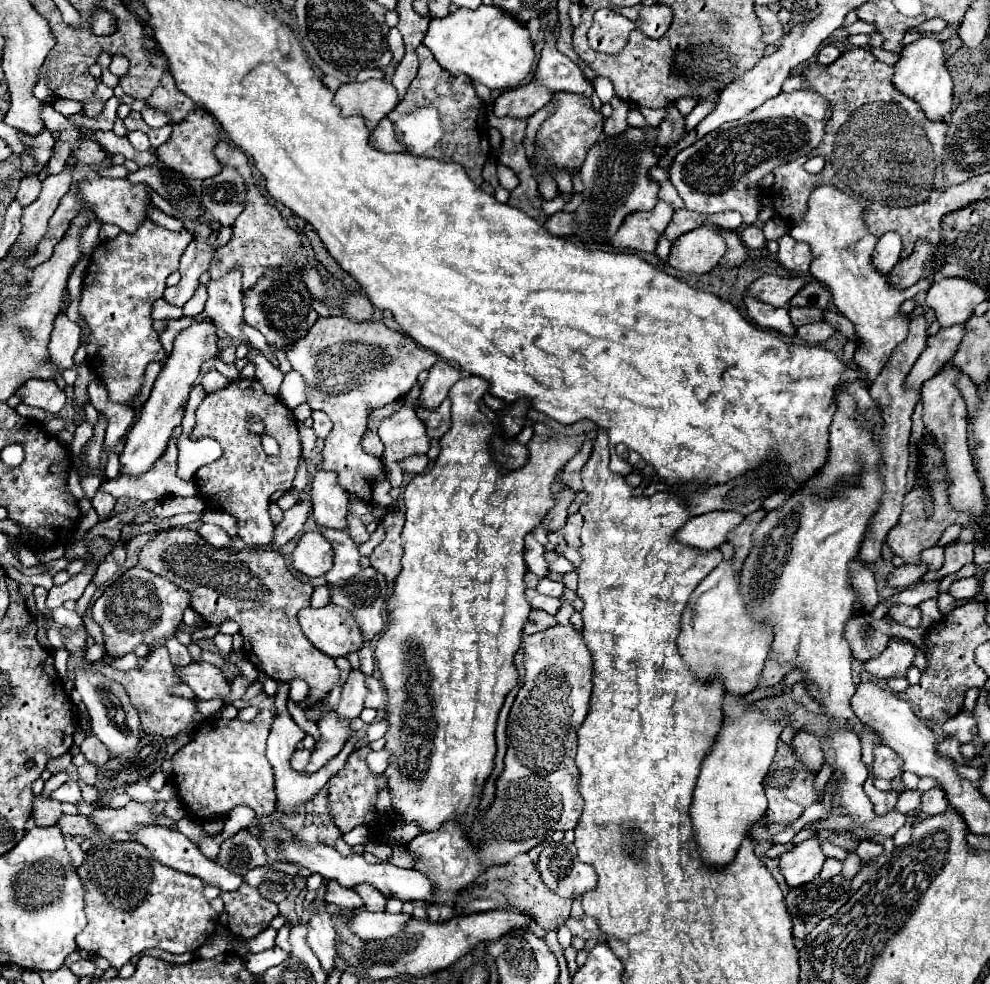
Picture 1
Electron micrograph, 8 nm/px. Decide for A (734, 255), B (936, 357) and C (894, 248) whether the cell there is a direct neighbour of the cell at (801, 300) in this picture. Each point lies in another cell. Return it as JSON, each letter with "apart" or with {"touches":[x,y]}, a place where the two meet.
{"A":"apart","B":"apart","C":"apart"}

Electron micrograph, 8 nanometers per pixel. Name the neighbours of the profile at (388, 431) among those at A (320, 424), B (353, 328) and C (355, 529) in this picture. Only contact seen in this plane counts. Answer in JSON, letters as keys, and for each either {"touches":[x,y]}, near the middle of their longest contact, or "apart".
{"A":"apart","B":{"touches":[409,392]},"C":"apart"}

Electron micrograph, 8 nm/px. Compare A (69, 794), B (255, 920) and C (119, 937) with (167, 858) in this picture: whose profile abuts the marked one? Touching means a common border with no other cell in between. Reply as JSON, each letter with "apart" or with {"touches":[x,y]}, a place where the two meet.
{"A":"apart","B":{"touches":[233,890]},"C":{"touches":[166,865]}}

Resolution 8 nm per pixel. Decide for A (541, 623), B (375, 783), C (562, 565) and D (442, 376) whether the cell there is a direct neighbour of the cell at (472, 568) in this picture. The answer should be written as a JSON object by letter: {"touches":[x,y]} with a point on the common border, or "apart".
{"A":{"touches":[526,621]},"B":{"touches":[386,780]},"C":"apart","D":{"touches":[452,386]}}

